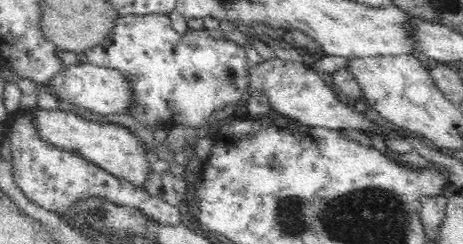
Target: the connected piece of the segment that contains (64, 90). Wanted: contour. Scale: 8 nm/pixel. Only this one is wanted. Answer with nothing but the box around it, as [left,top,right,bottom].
[47,61,134,115]

